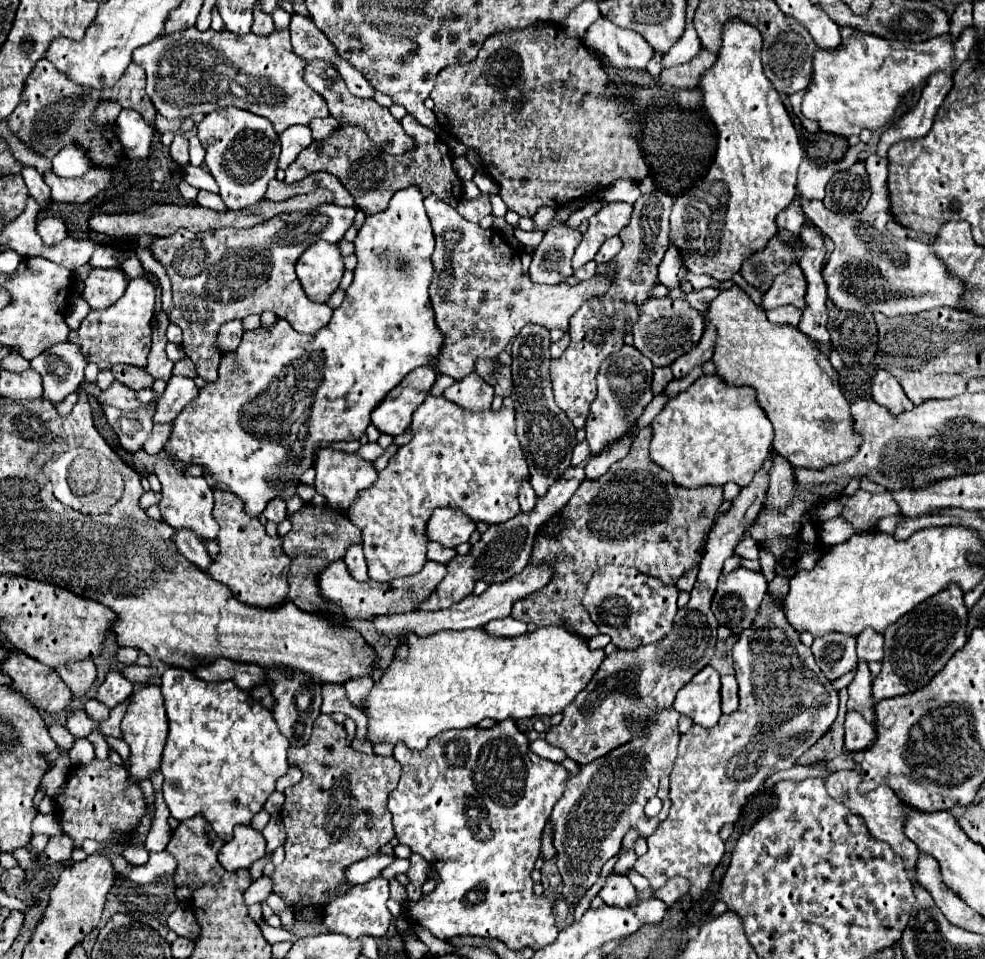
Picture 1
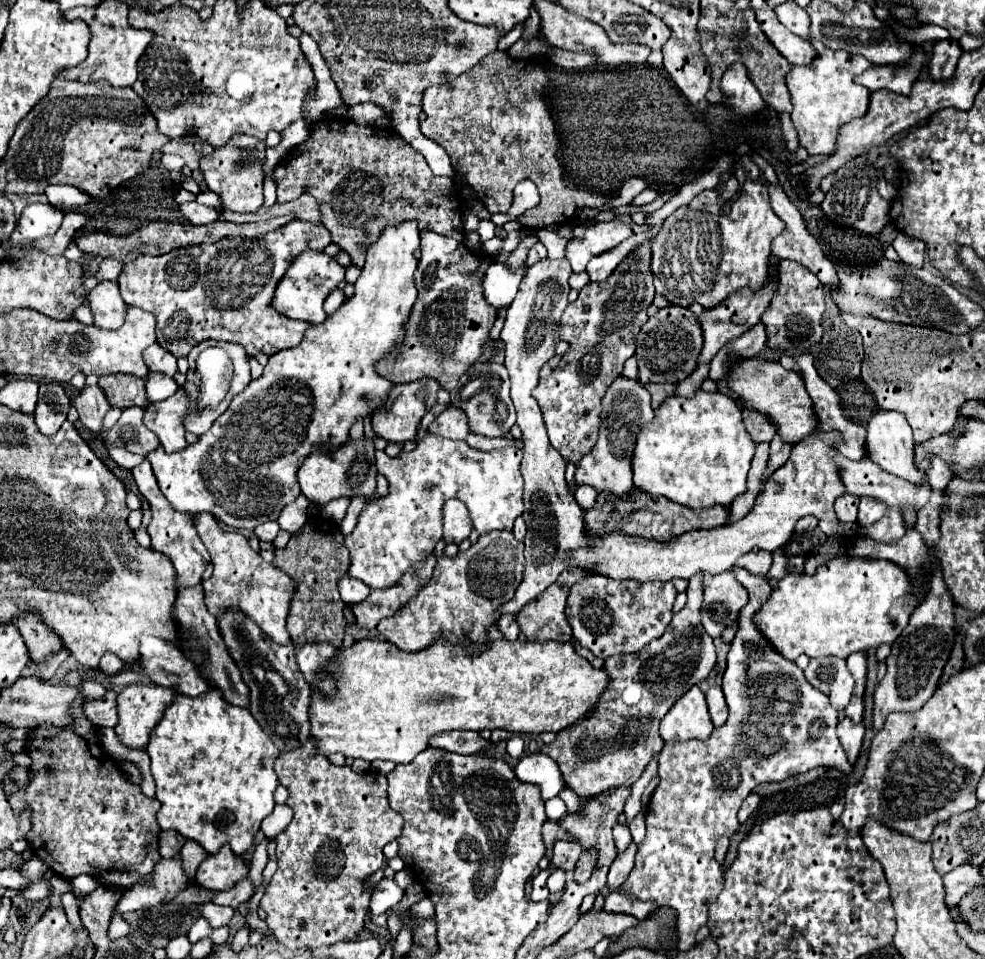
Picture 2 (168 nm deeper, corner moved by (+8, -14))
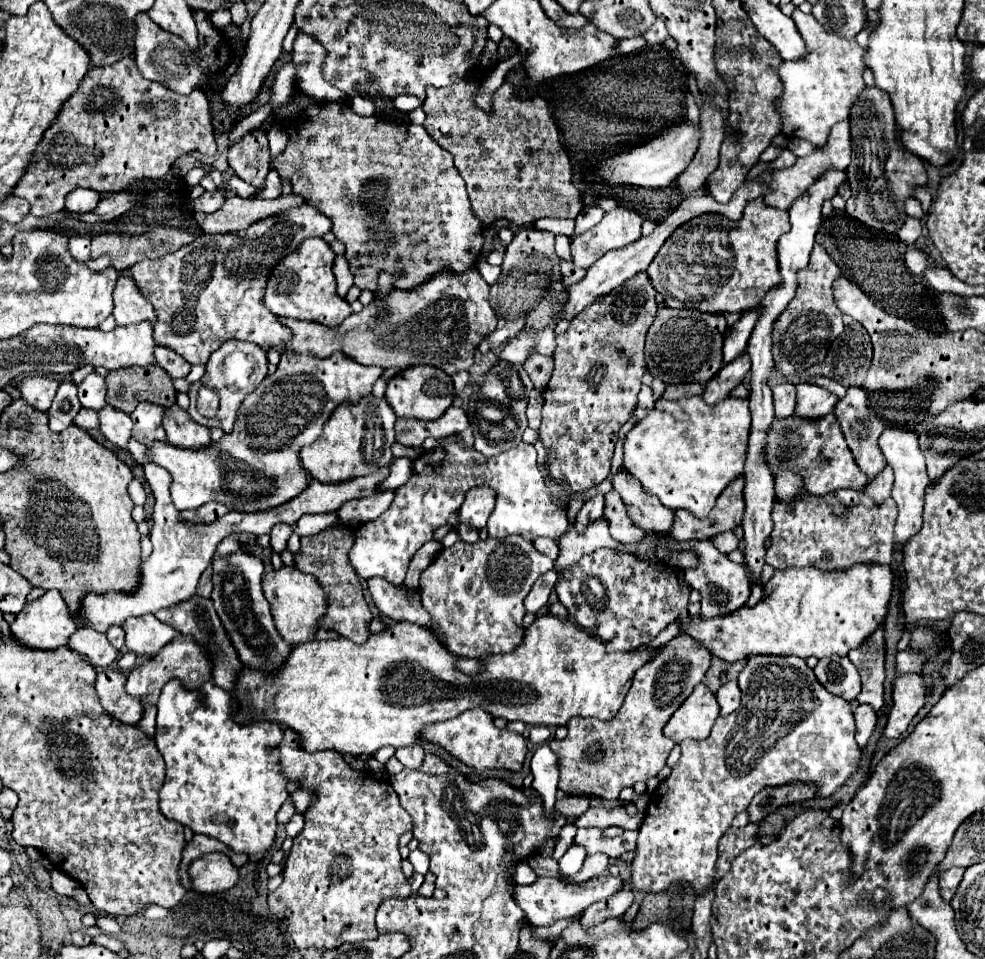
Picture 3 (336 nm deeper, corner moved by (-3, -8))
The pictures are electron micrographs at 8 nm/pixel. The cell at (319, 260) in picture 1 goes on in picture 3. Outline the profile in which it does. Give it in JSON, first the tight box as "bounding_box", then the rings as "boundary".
{"bounding_box":[264,238,352,328],"boundary":[[[322,238],[304,240],[304,244],[300,244],[292,256],[286,256],[280,260],[280,264],[276,264],[276,268],[272,268],[272,276],[268,278],[268,288],[264,294],[264,306],[272,314],[320,322],[328,328],[342,324],[342,320],[352,314],[352,308],[336,292],[336,280],[332,274],[334,256],[336,254]]]}

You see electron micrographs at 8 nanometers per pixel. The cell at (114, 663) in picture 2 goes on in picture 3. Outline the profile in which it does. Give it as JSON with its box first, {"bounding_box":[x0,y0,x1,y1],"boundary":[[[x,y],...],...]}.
{"bounding_box":[106,626,124,650],"boundary":[[[122,626],[108,628],[108,632],[106,632],[106,638],[108,638],[108,642],[110,642],[114,648],[118,648],[118,650],[124,650],[124,630],[122,630]]]}

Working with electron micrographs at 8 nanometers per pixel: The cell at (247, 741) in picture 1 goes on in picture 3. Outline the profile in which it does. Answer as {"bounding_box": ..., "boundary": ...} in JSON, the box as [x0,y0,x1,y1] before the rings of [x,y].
{"bounding_box":[154,680,288,854],"boundary":[[[170,680],[162,688],[160,700],[156,704],[158,714],[156,714],[156,734],[154,734],[156,748],[160,750],[160,754],[162,754],[164,762],[166,762],[166,782],[160,788],[160,812],[164,814],[164,818],[174,820],[174,822],[178,822],[182,826],[188,826],[194,834],[204,834],[204,836],[210,836],[210,838],[216,838],[216,840],[224,842],[234,852],[258,854],[258,852],[264,852],[264,850],[268,850],[272,846],[274,836],[276,836],[276,830],[278,830],[276,812],[280,810],[280,806],[288,798],[288,790],[286,790],[288,780],[284,780],[284,772],[280,768],[280,750],[278,750],[278,746],[282,742],[282,730],[278,728],[278,724],[272,724],[272,722],[256,722],[256,724],[250,724],[250,726],[236,724],[234,722],[234,712],[236,712],[236,704],[234,702],[236,700],[230,700],[230,696],[228,696],[226,690],[222,690],[220,686],[216,686],[212,682],[206,682],[206,684],[202,684],[196,690],[186,690],[180,684],[180,680]]]}

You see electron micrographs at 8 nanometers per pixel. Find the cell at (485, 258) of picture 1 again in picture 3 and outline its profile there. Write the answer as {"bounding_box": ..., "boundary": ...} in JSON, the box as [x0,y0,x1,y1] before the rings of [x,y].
{"bounding_box":[276,268,496,376],"boundary":[[[470,268],[464,274],[452,274],[444,270],[430,282],[424,282],[410,292],[392,292],[392,296],[384,300],[384,306],[388,308],[388,316],[384,316],[384,320],[380,320],[380,304],[362,308],[362,312],[348,316],[348,320],[344,320],[338,328],[278,316],[282,324],[292,328],[292,344],[288,344],[288,348],[276,350],[280,354],[314,354],[318,358],[328,358],[334,352],[342,352],[358,364],[374,364],[384,370],[406,370],[408,366],[430,364],[452,376],[472,366],[476,346],[496,328],[496,314],[488,302],[488,290],[490,286],[476,268]]]}

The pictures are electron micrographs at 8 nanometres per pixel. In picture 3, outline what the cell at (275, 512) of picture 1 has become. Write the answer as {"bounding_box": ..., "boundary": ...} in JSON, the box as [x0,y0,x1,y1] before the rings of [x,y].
{"bounding_box":[270,524,292,554],"boundary":[[[276,524],[272,528],[272,532],[270,532],[270,548],[272,548],[272,552],[282,554],[286,550],[290,534],[292,534],[292,526],[288,526],[288,524]]]}

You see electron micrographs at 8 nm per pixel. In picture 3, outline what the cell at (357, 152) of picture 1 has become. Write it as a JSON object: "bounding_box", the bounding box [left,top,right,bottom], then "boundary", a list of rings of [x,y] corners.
{"bounding_box":[272,102,484,292],"boundary":[[[316,102],[312,106],[308,106],[304,110],[304,114],[298,118],[296,126],[290,130],[288,136],[288,144],[286,148],[272,158],[272,166],[278,170],[278,174],[282,178],[288,178],[292,182],[294,194],[304,196],[304,200],[312,206],[316,206],[322,214],[326,214],[332,220],[332,234],[336,236],[336,240],[340,240],[346,246],[346,256],[350,262],[350,272],[354,274],[354,284],[360,290],[372,290],[376,292],[378,288],[378,274],[380,272],[396,272],[396,288],[398,290],[412,290],[424,282],[428,282],[432,276],[436,276],[436,272],[448,270],[448,272],[466,272],[468,268],[476,266],[476,260],[482,252],[484,246],[484,236],[482,236],[482,226],[480,220],[472,214],[470,202],[468,202],[468,194],[466,194],[466,184],[460,176],[460,172],[456,170],[454,162],[452,162],[452,154],[442,150],[430,136],[428,132],[412,122],[398,122],[392,118],[380,118],[380,116],[370,116],[370,118],[362,118],[356,112],[352,112],[352,108],[348,104],[340,104],[340,102]]]}

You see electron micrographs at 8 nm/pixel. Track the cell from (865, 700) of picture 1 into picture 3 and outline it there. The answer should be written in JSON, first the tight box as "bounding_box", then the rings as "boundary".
{"bounding_box":[848,624,886,710],"boundary":[[[880,624],[880,628],[876,628],[876,632],[872,632],[860,648],[848,652],[848,658],[858,668],[862,678],[862,690],[856,700],[860,704],[874,706],[874,710],[880,710],[884,704],[884,644],[886,636],[884,626]]]}

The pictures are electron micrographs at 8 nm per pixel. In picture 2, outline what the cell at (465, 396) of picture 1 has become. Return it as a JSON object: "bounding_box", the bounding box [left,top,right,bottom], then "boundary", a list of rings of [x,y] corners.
{"bounding_box":[429,406,471,440],"boundary":[[[455,406],[445,408],[433,420],[433,424],[429,426],[429,432],[437,434],[437,436],[443,436],[443,438],[451,438],[451,440],[465,440],[471,434],[465,412],[455,408]]]}

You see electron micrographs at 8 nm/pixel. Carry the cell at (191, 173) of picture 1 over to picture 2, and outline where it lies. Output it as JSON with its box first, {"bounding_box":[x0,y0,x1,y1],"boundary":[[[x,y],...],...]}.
{"bounding_box":[197,190,221,208],"boundary":[[[211,190],[199,192],[199,194],[197,194],[197,202],[205,204],[205,206],[213,206],[213,208],[221,208],[221,200],[219,200],[219,196],[217,196],[215,192],[211,192]]]}

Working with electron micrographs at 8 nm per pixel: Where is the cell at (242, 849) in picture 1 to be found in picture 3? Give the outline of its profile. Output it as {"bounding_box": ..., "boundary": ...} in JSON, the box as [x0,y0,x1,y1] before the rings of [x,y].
{"bounding_box":[188,854,238,892],"boundary":[[[204,854],[188,866],[188,878],[194,892],[224,892],[238,880],[238,870],[224,854]]]}

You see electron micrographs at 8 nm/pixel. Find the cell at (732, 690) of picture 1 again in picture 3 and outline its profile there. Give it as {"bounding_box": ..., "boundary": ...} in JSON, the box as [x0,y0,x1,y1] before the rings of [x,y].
{"bounding_box":[716,682,740,716],"boundary":[[[726,682],[720,686],[720,690],[716,692],[718,704],[720,704],[720,714],[726,716],[730,712],[734,712],[740,704],[740,688],[736,682]]]}

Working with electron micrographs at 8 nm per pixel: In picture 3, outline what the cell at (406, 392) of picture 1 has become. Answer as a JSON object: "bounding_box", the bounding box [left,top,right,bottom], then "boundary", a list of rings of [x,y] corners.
{"bounding_box":[386,366,454,420],"boundary":[[[412,366],[396,374],[386,386],[386,400],[396,412],[398,418],[416,418],[416,420],[436,420],[454,400],[452,378],[434,366]]]}

